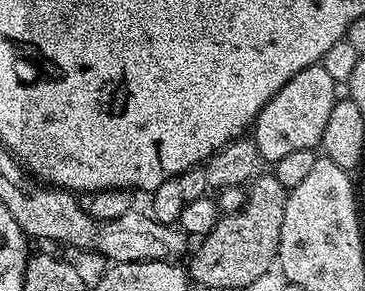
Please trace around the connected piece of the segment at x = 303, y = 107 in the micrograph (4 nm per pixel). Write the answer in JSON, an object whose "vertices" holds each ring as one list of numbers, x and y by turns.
{"vertices":[[315,65,296,73,260,109,260,113,254,119,252,128,252,138,258,150,259,160,273,165,280,161,280,157,285,157,287,153,292,153,299,149,315,149,321,144,324,137,324,129,327,128,328,117,331,116,332,109,336,102,336,84,332,77,328,77,328,69,321,65]]}

